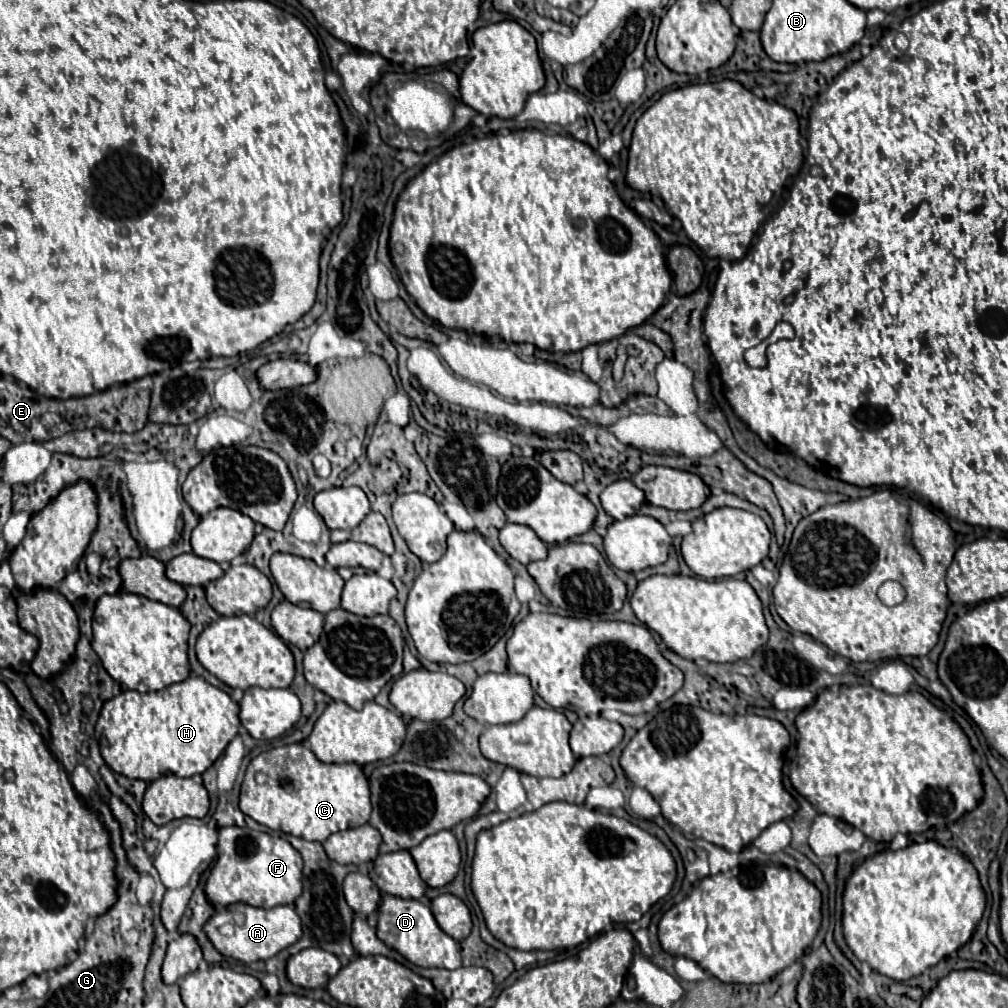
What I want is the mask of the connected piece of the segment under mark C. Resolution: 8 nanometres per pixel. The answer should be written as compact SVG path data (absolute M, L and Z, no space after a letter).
M292 743L284 747L274 747L270 751L254 757L246 769L242 789L240 789L240 809L244 815L252 817L260 825L272 831L282 831L306 841L324 841L330 833L338 833L350 827L360 827L368 823L372 803L368 781L356 763L322 763L304 743Z

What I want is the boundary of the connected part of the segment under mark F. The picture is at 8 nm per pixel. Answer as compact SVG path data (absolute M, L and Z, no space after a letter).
M220 827L216 849L218 859L206 881L206 897L212 903L226 907L244 901L254 907L270 909L276 905L292 905L302 895L302 857L286 839L262 831L252 831L248 827Z

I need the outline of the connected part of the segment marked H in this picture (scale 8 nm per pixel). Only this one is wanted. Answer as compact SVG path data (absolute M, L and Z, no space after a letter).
M188 677L154 693L126 689L106 701L96 723L96 739L112 771L150 783L168 771L178 777L204 773L238 735L238 727L238 705L230 695L200 677Z

